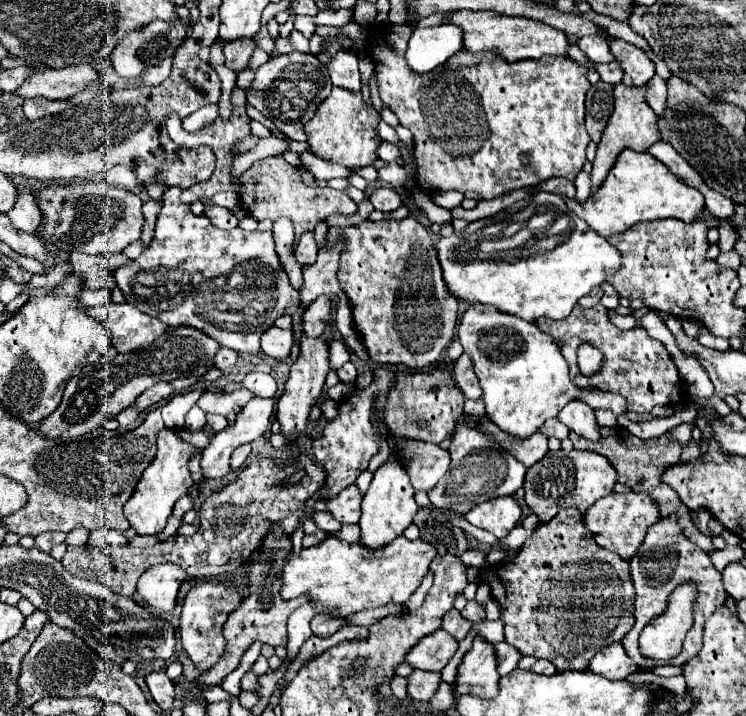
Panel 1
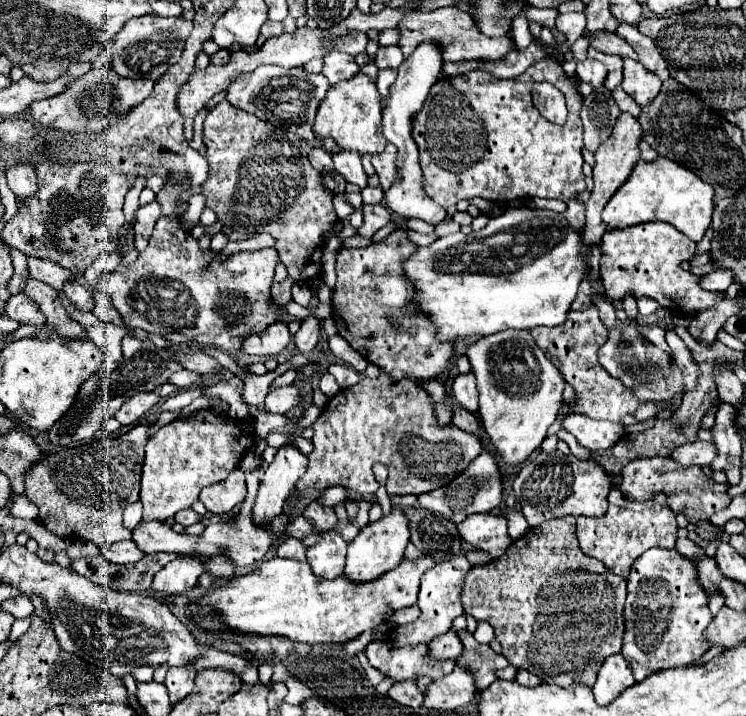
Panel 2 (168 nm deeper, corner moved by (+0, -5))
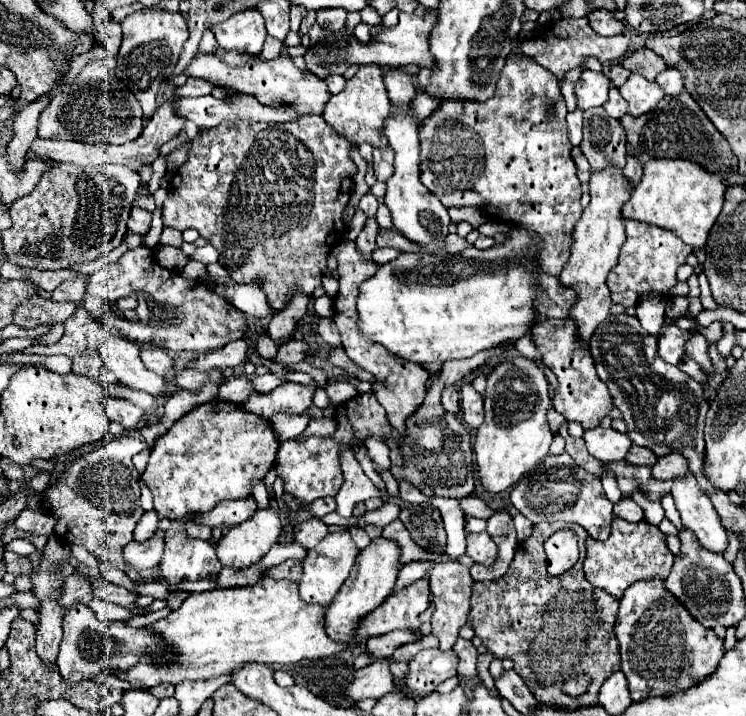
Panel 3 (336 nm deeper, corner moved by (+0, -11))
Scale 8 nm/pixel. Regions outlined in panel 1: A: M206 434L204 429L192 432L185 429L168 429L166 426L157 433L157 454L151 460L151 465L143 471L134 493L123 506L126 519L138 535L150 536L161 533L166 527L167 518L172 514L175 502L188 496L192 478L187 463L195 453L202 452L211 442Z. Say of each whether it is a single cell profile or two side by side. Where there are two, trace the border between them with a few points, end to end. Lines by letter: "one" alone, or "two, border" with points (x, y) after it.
A: two, border (177, 430), (176, 432), (184, 440), (202, 449)

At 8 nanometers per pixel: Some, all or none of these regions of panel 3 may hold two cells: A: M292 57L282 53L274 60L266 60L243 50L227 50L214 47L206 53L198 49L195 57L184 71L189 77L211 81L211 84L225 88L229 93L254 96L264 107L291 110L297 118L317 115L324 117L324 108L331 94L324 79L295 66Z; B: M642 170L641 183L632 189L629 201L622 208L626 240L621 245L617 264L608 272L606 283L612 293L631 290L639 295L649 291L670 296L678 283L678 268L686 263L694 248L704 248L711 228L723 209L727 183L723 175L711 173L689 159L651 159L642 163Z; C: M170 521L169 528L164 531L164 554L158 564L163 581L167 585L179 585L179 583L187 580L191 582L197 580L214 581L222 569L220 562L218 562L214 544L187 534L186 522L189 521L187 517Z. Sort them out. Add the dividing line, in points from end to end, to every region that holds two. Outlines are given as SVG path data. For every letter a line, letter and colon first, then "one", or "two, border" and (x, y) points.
A: one
B: two, border (625, 219), (637, 219), (667, 227), (693, 248)
C: one

